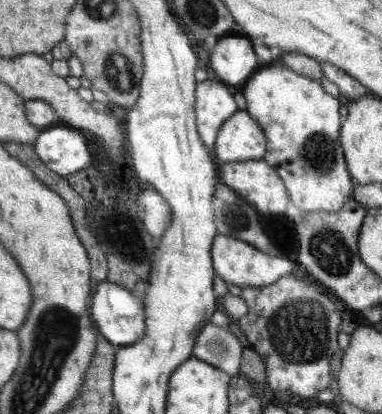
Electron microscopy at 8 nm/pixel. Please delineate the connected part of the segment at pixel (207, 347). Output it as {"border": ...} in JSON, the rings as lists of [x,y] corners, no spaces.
{"border":[[[209,322],[198,330],[194,338],[192,357],[234,377],[239,373],[244,348],[229,329],[221,329]]]}

